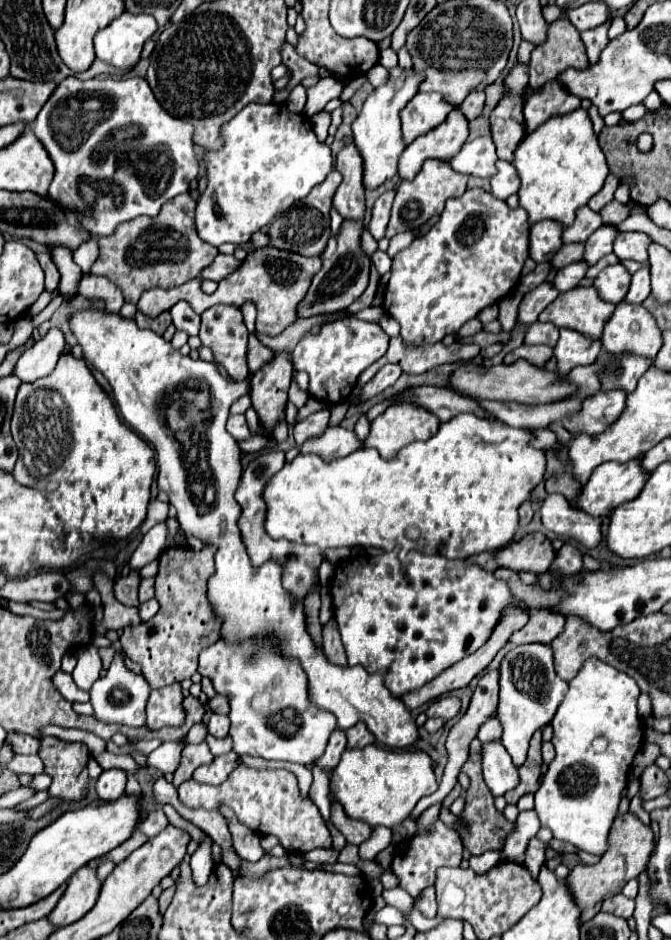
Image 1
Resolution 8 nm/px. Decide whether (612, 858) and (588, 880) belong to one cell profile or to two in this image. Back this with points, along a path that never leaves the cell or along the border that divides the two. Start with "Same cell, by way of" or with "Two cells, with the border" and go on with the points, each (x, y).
Same cell, by way of (599, 868)

